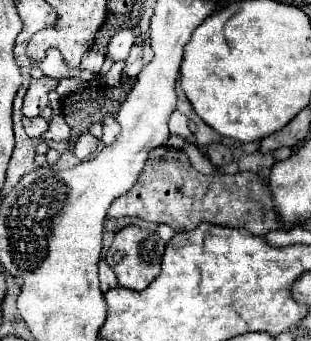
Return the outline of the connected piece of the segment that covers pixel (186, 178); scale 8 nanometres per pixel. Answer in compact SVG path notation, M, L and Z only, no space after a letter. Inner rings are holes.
M157 147L151 151L137 185L119 197L107 215L131 215L153 223L167 223L173 231L191 231L203 221L223 227L243 227L253 235L283 229L283 223L273 211L271 193L265 179L247 171L235 175L203 175L191 167L185 151L167 147Z

